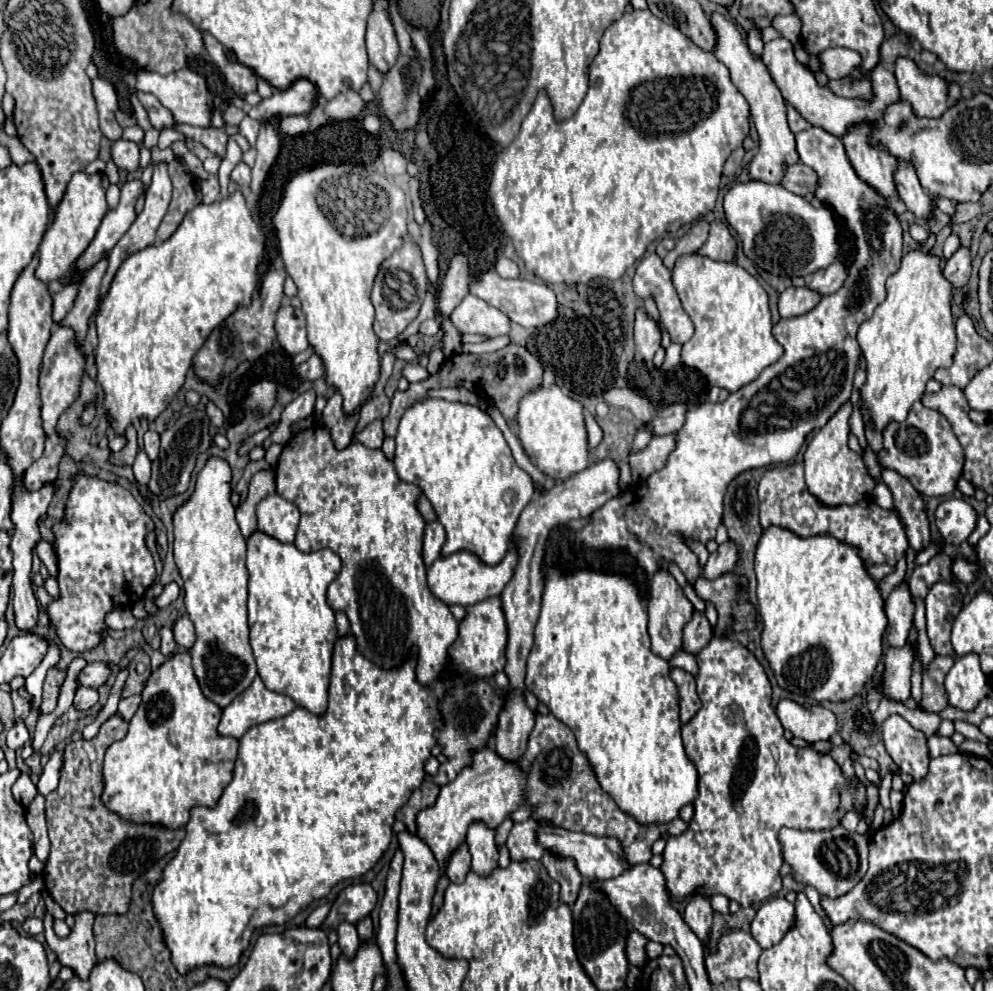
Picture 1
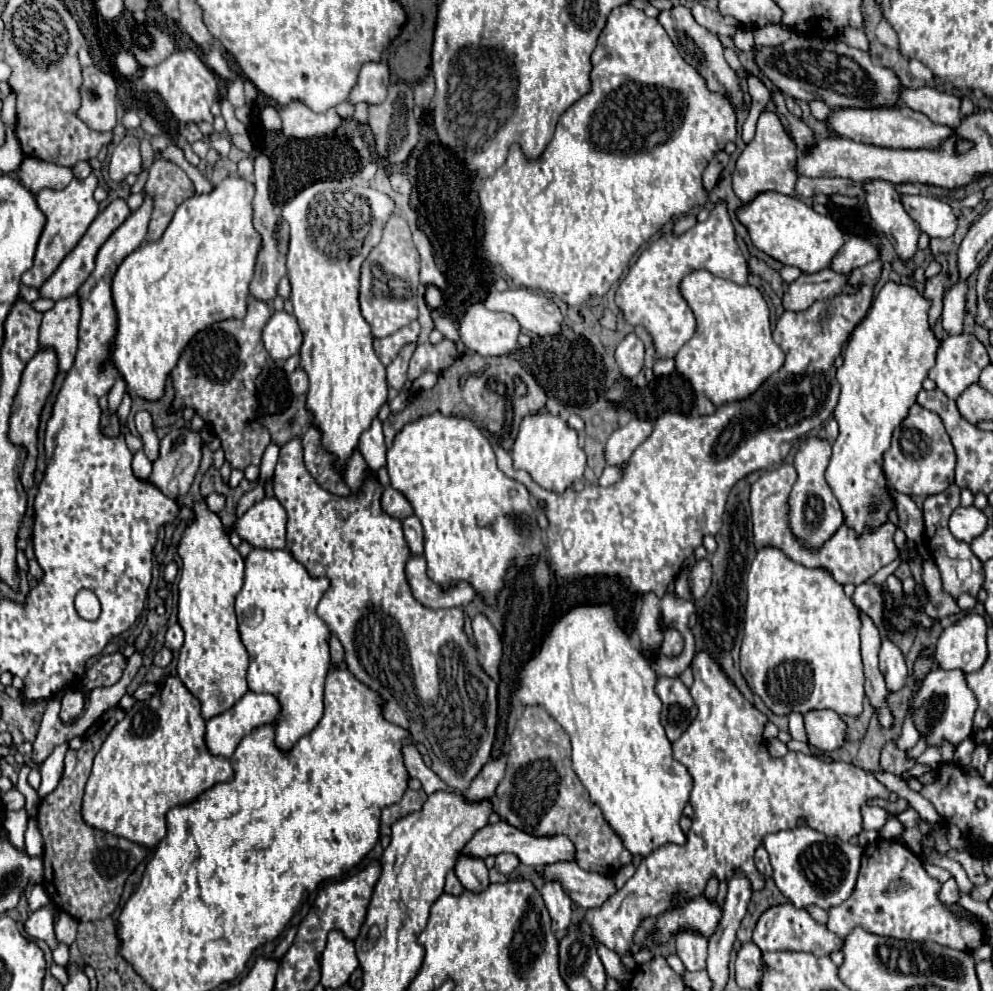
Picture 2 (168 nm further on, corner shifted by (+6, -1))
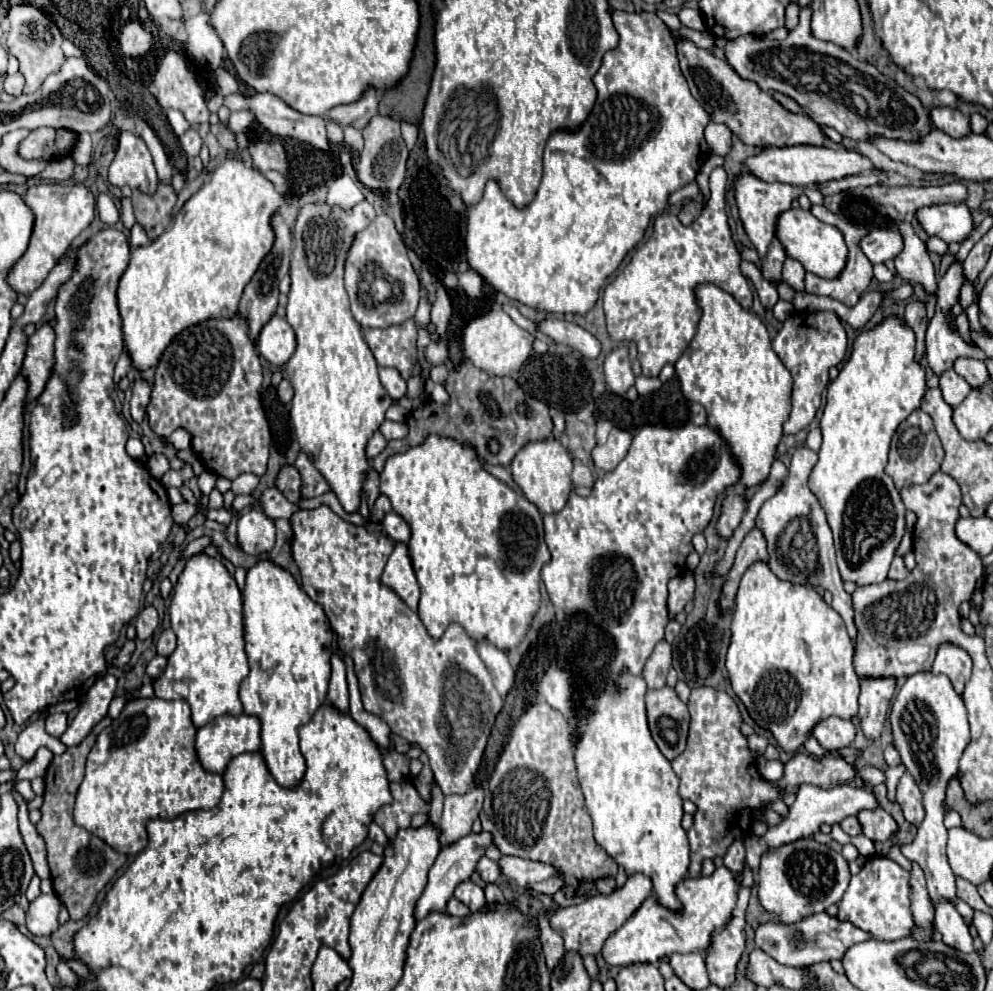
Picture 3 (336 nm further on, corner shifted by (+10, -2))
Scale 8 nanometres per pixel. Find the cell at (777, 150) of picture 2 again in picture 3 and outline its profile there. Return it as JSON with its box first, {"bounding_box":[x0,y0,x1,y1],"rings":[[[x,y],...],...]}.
{"bounding_box":[734,171,824,301],"rings":[[[742,171],[736,181],[734,181],[734,197],[736,197],[736,205],[738,205],[738,213],[740,213],[740,219],[744,223],[744,229],[750,237],[750,241],[754,243],[758,255],[760,255],[760,261],[762,261],[762,275],[768,279],[768,281],[780,281],[778,285],[778,293],[780,293],[780,299],[786,299],[790,301],[792,295],[794,295],[794,289],[786,283],[782,283],[780,279],[780,271],[782,271],[782,263],[786,259],[786,253],[784,253],[784,247],[778,243],[778,239],[774,237],[774,225],[776,225],[776,217],[786,211],[794,199],[798,199],[800,195],[808,195],[812,199],[812,203],[818,203],[822,205],[824,203],[824,195],[812,187],[796,187],[796,185],[786,185],[786,183],[766,183],[762,179],[758,179],[756,175],[752,175],[750,171]]]}

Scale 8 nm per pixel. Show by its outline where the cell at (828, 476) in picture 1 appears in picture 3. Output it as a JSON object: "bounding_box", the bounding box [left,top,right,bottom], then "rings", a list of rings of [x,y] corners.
{"bounding_box":[756,447,856,643],"rings":[[[798,447],[792,455],[792,465],[788,479],[784,481],[782,489],[768,499],[756,519],[756,527],[764,531],[764,537],[768,541],[770,551],[770,569],[786,581],[806,585],[806,587],[822,587],[832,591],[832,609],[836,609],[846,627],[850,639],[856,643],[856,623],[854,623],[854,605],[850,593],[844,591],[842,579],[836,565],[836,551],[834,551],[834,539],[830,525],[826,523],[826,511],[822,511],[822,505],[818,503],[818,497],[808,487],[808,477],[818,461],[818,455],[808,447]]]}

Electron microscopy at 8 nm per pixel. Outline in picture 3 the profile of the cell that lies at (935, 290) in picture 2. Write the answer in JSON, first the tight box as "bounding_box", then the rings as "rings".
{"bounding_box":[904,299,928,361],"rings":[[[914,299],[906,305],[904,311],[904,321],[914,329],[916,333],[916,359],[920,361],[924,355],[924,335],[928,327],[928,317],[926,317],[926,303],[920,299]]]}

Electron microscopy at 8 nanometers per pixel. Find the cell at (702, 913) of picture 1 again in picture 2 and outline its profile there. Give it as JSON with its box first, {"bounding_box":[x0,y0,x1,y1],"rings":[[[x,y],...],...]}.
{"bounding_box":[676,934,708,972],"rings":[[[698,934],[676,936],[676,954],[684,962],[688,972],[706,968],[706,948],[708,948],[708,940],[698,938]]]}

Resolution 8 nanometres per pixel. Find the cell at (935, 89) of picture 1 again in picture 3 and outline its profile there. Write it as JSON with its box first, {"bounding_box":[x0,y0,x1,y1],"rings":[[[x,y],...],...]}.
{"bounding_box":[930,107,970,137],"rings":[[[930,107],[930,119],[934,127],[948,133],[950,137],[962,137],[970,133],[968,117],[964,117],[958,109],[952,107]]]}

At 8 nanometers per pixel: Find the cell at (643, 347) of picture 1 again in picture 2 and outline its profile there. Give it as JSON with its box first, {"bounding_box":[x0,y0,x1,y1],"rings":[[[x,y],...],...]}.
{"bounding_box":[614,334,644,380],"rings":[[[628,334],[618,344],[614,358],[616,358],[616,364],[622,372],[622,376],[632,380],[634,376],[640,374],[640,370],[644,366],[644,344],[636,338],[636,334]]]}

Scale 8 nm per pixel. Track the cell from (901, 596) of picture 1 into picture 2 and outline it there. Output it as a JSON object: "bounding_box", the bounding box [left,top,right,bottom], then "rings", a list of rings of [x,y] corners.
{"bounding_box":[880,638,908,692],"rings":[[[890,638],[882,640],[882,648],[880,648],[880,672],[884,674],[888,692],[898,692],[906,684],[906,674],[908,672],[906,672],[904,656],[902,656],[902,652],[898,650],[898,646]]]}

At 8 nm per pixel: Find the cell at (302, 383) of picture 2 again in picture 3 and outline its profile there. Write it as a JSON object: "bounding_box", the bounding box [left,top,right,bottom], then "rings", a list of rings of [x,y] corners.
{"bounding_box":[278,377,294,403],"rings":[[[284,377],[282,383],[278,385],[278,397],[280,397],[282,403],[290,403],[292,397],[294,397],[294,389],[292,389],[292,385],[290,385],[290,381],[288,381],[286,377]]]}

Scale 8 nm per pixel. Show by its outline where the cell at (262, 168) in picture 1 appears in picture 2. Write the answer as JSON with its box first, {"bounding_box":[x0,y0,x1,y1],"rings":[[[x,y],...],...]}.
{"bounding_box":[250,154,288,302],"rings":[[[260,154],[254,160],[254,186],[256,186],[256,196],[254,196],[254,228],[260,232],[264,248],[260,250],[258,262],[256,262],[256,274],[250,284],[250,294],[262,302],[272,302],[276,298],[276,288],[282,276],[286,276],[286,252],[288,252],[288,222],[282,220],[280,214],[274,214],[274,204],[268,194],[268,182],[272,174],[272,164],[268,156]]]}

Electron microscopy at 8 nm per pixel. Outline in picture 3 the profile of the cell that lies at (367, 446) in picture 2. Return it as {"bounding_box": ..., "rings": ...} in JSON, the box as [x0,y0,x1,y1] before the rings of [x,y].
{"bounding_box":[366,431,386,461],"rings":[[[376,431],[376,433],[372,435],[372,439],[368,441],[368,447],[366,447],[366,457],[368,457],[368,461],[372,461],[384,447],[386,447],[386,439],[384,439],[384,435],[382,435],[380,431]]]}

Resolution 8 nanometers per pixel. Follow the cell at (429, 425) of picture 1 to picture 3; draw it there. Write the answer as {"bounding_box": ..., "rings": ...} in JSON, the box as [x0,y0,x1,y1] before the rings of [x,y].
{"bounding_box":[380,435,550,651],"rings":[[[428,435],[420,445],[388,457],[380,473],[380,491],[388,495],[394,511],[412,529],[408,549],[422,591],[418,615],[428,633],[438,639],[450,623],[460,623],[474,641],[488,639],[502,651],[514,649],[538,611],[540,571],[550,561],[536,505],[490,475],[472,445],[440,435]]]}

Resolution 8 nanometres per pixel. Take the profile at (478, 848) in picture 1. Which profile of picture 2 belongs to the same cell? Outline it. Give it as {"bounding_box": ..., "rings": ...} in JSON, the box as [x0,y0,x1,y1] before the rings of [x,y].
{"bounding_box":[454,858,488,892],"rings":[[[458,858],[456,868],[454,868],[458,880],[462,886],[470,892],[482,892],[488,888],[488,868],[484,866],[484,860],[478,858]]]}

